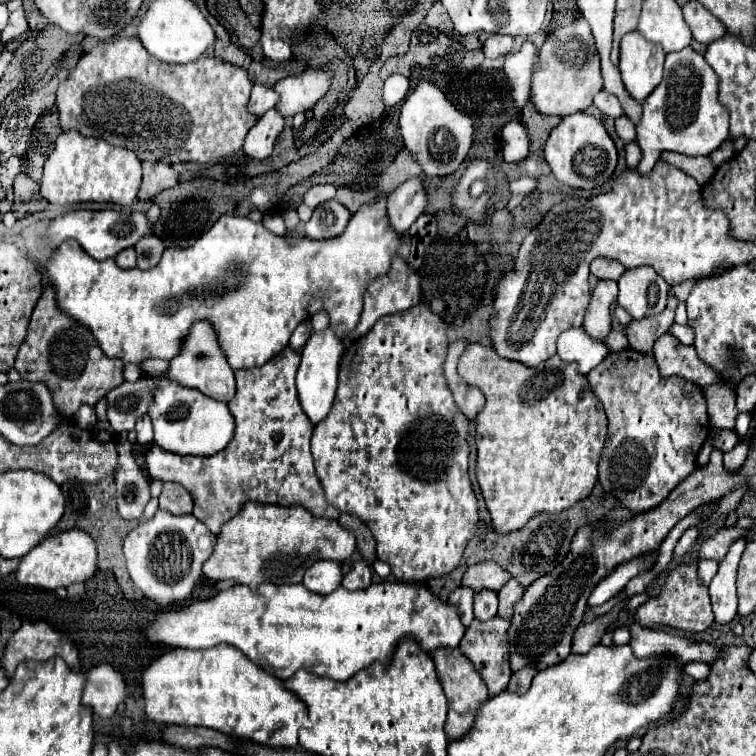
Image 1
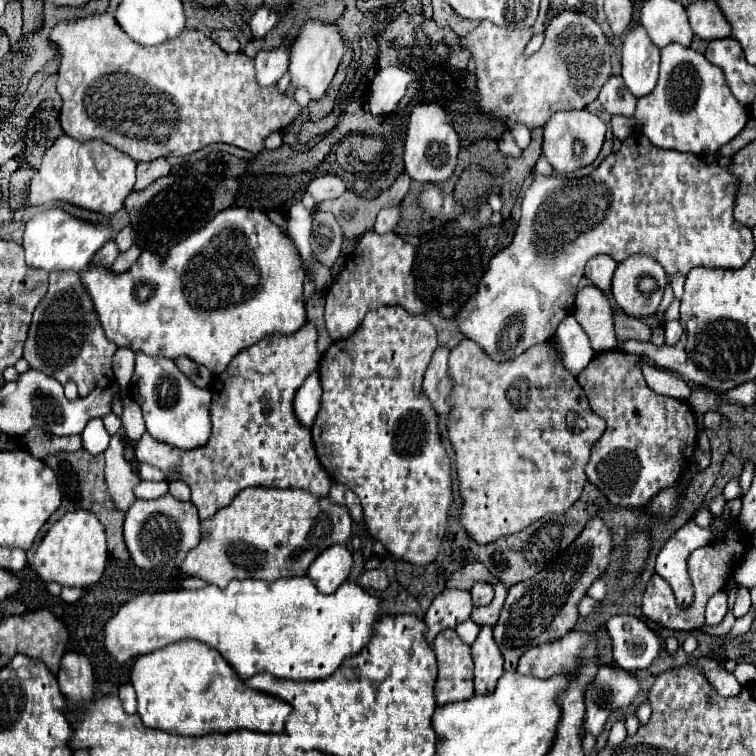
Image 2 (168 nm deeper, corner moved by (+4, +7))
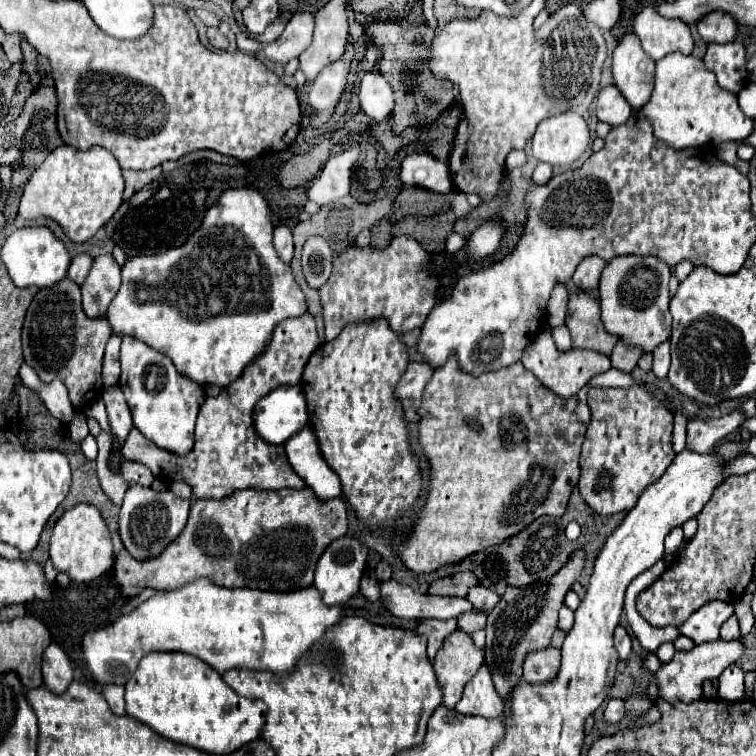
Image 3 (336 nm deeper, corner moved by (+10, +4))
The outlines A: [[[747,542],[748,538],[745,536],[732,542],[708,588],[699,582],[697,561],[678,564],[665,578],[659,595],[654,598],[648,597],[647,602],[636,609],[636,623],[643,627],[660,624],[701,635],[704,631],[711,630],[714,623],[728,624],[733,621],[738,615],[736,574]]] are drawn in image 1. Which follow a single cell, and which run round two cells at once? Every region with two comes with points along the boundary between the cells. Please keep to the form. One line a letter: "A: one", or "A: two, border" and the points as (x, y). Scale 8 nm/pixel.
A: two, border (708, 588), (707, 593), (714, 622)

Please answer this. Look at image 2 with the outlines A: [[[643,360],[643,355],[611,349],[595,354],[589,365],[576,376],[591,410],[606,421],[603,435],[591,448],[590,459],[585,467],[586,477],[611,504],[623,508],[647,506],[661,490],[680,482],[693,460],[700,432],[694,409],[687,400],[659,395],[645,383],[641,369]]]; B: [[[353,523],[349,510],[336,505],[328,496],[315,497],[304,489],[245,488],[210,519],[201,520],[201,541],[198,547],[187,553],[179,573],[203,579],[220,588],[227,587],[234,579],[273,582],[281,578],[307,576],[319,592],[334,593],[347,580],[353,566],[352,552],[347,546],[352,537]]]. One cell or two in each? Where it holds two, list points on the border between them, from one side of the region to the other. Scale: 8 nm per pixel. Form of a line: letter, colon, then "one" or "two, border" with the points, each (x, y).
A: one
B: two, border (346, 545), (332, 544), (325, 548), (310, 563), (305, 571), (306, 575)

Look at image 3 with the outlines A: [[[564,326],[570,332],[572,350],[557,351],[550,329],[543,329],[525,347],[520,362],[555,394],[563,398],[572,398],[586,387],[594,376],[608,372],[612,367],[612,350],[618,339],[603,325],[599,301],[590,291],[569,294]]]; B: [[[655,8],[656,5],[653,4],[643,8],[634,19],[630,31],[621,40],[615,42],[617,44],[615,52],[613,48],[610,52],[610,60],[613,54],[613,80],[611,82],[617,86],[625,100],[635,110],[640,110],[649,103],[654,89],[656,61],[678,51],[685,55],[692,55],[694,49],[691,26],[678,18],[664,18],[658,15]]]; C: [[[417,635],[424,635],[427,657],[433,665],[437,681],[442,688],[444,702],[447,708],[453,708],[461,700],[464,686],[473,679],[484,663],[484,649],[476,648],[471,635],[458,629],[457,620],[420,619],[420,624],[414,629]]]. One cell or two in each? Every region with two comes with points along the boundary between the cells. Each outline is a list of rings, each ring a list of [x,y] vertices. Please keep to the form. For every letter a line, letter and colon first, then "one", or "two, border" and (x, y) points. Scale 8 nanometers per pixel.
A: two, border (572, 349), (589, 349), (610, 357)
B: two, border (630, 31), (637, 37), (642, 49), (655, 61)
C: two, border (457, 629), (444, 640), (432, 662)

